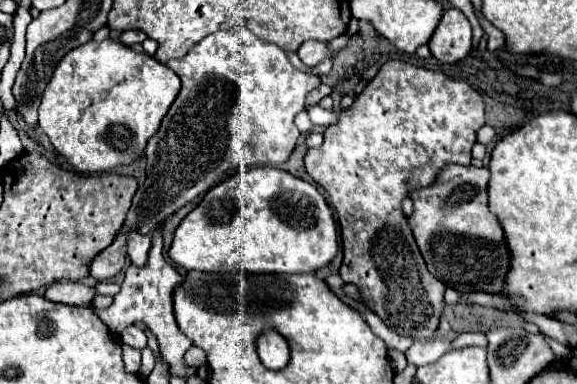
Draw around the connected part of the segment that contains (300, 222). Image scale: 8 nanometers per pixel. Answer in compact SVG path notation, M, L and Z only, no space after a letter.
M253 168L235 174L215 188L193 208L173 234L169 256L187 270L201 272L275 272L275 274L311 274L327 266L337 254L335 220L323 194L309 182L291 176L279 168Z

